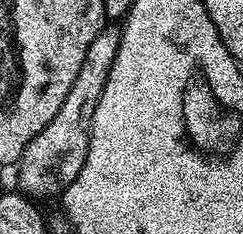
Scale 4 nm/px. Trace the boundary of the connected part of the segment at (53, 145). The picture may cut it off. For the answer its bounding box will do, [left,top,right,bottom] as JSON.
[19,27,121,197]

